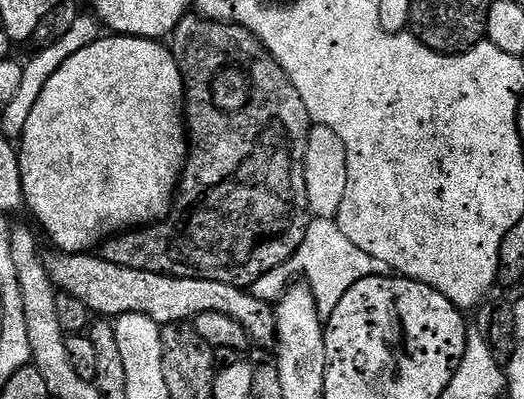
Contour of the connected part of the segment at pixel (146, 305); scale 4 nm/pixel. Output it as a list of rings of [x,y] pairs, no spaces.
[[[53,251],[53,254],[45,257],[45,266],[58,291],[75,295],[75,299],[87,303],[90,314],[98,318],[116,319],[128,313],[138,313],[147,315],[147,319],[164,327],[192,322],[193,318],[204,315],[206,311],[219,311],[221,315],[231,315],[236,322],[243,323],[254,346],[276,346],[276,308],[270,302],[255,299],[248,288],[219,283],[215,279],[172,277],[151,271],[135,271],[135,267],[119,267],[106,261],[104,256],[92,252]]]

